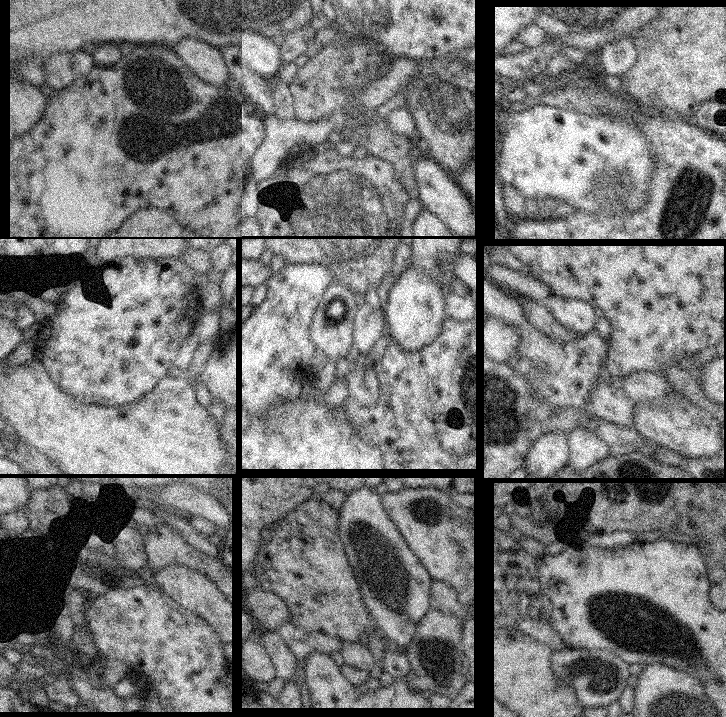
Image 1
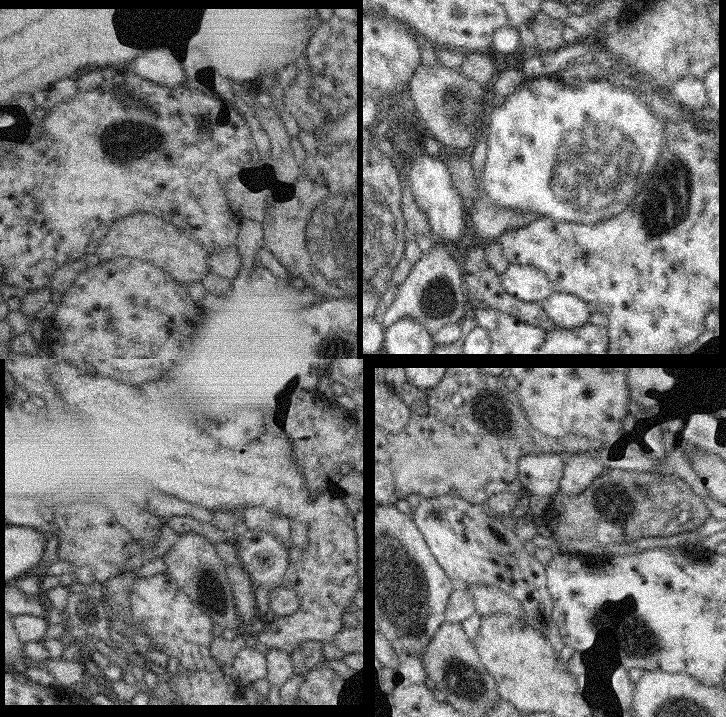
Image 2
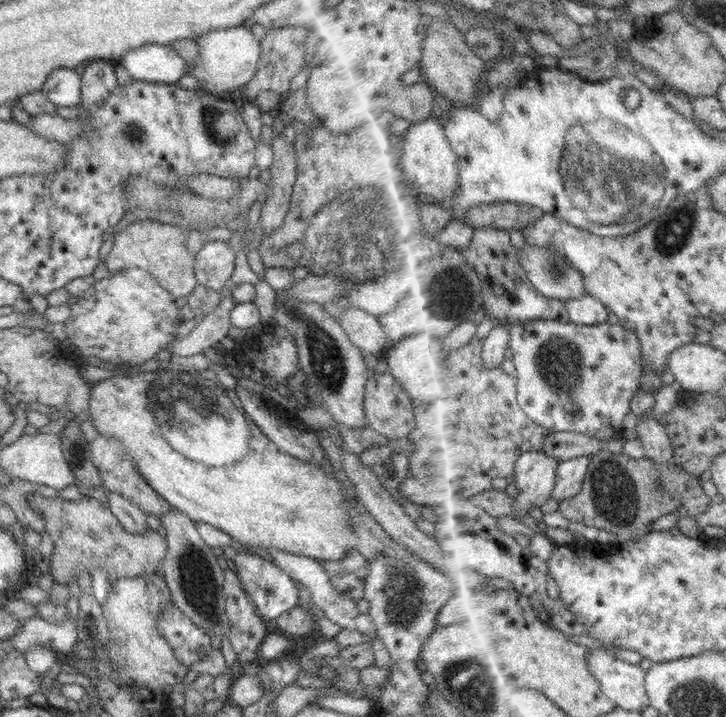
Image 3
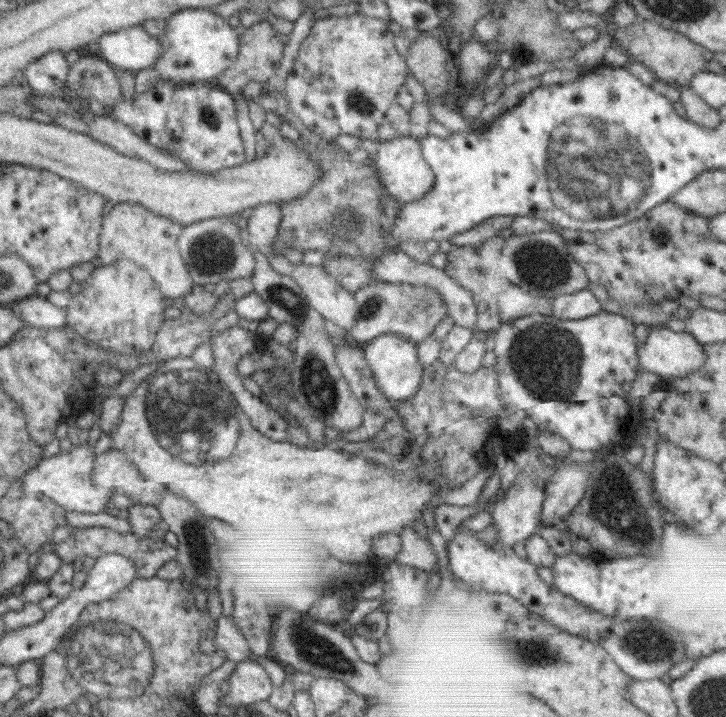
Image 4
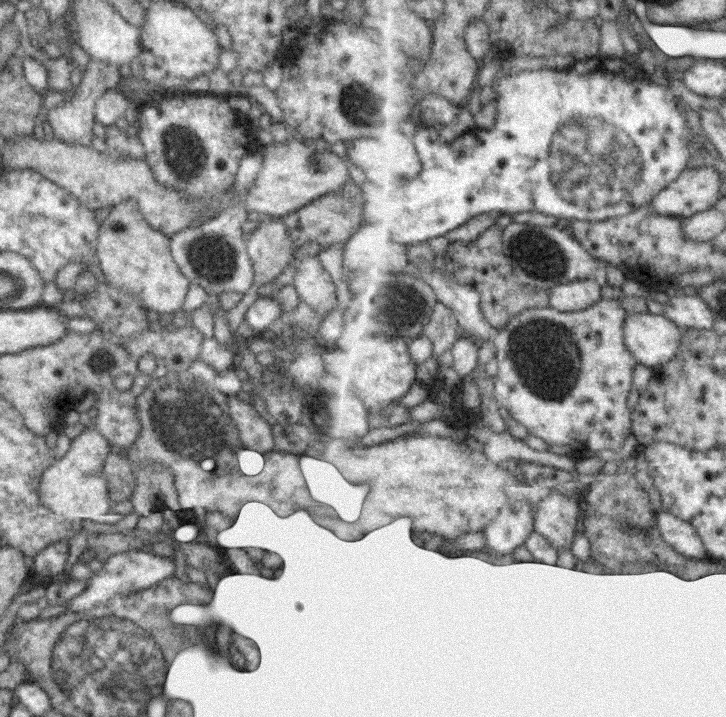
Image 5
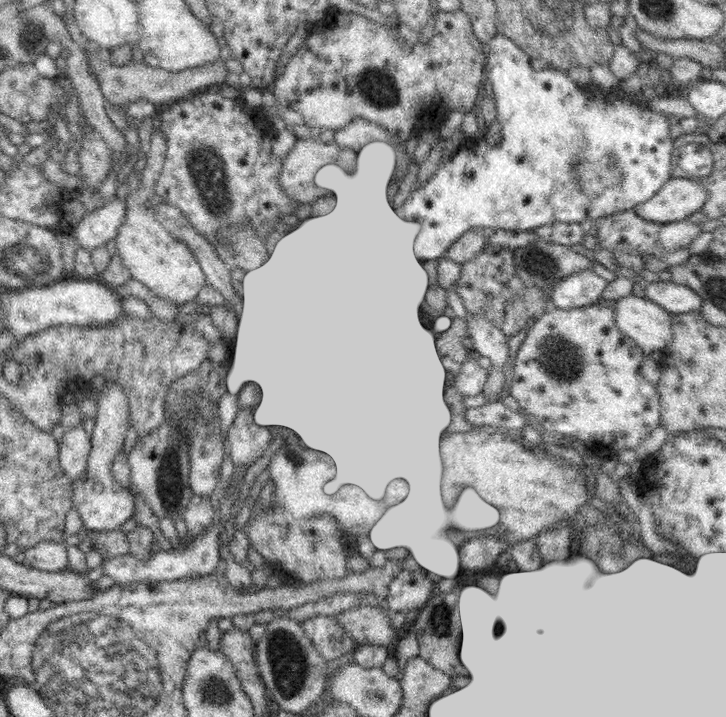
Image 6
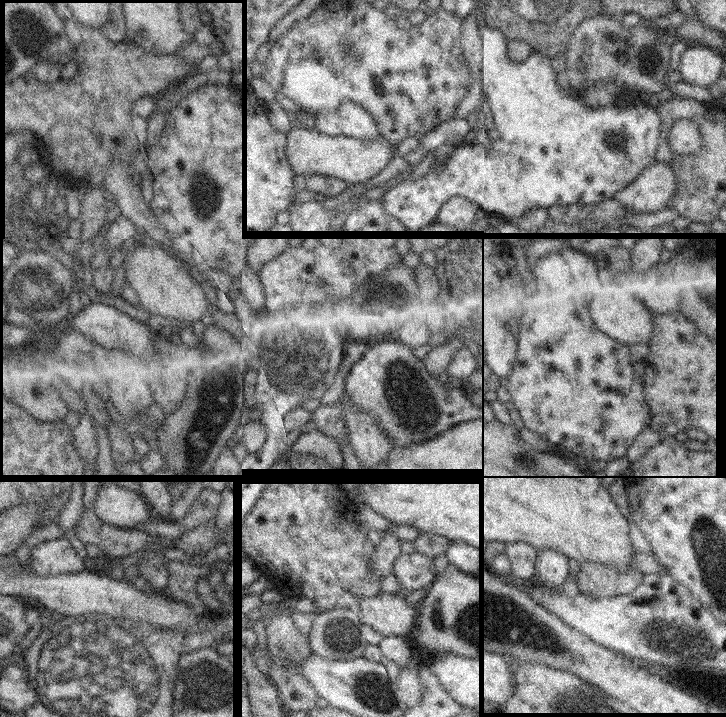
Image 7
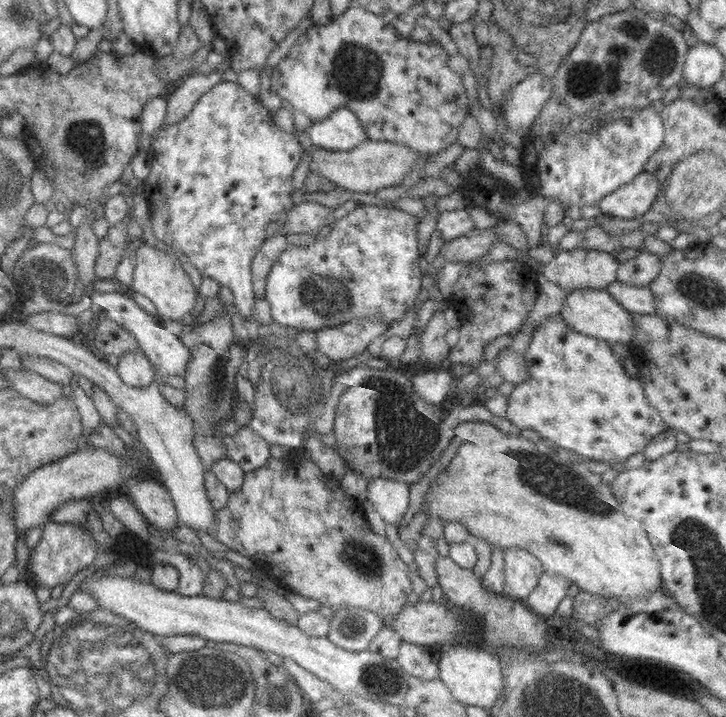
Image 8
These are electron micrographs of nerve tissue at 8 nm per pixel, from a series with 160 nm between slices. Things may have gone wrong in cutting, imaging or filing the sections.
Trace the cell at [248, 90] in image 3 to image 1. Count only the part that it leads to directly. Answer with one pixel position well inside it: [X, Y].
[294, 44]

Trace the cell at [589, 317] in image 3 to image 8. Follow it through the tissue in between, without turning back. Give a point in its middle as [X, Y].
[571, 270]

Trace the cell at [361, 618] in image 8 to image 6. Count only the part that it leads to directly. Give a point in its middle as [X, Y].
[329, 639]

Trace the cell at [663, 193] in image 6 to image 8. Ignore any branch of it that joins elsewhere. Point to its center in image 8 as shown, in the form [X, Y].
[634, 199]

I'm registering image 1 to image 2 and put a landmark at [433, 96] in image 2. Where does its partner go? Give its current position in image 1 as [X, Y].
[417, 98]

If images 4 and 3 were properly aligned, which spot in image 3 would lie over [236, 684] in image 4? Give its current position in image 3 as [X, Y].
[225, 692]

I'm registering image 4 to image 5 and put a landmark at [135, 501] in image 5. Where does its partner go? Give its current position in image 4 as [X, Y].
[155, 492]

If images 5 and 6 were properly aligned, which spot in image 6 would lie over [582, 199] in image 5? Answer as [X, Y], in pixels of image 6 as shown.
[583, 206]

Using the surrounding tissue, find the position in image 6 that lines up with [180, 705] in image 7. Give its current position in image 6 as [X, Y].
[181, 705]

